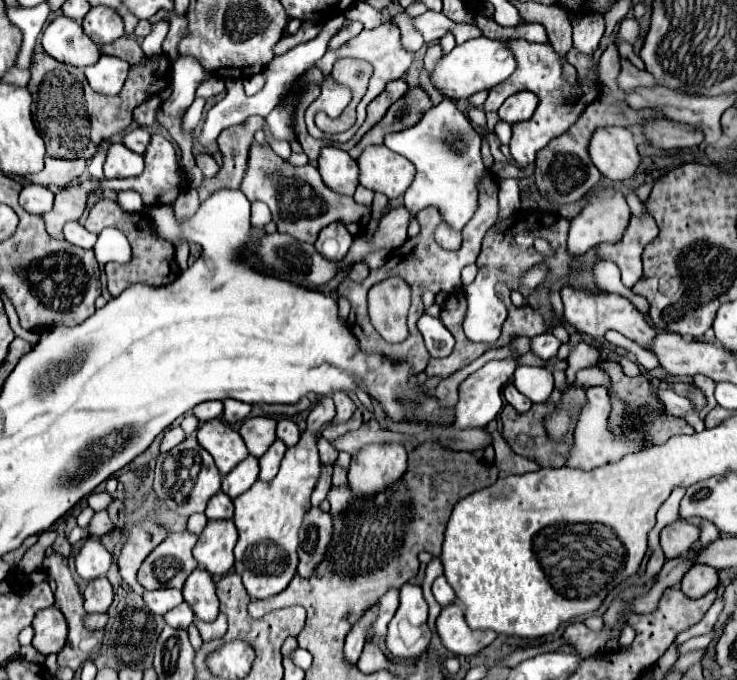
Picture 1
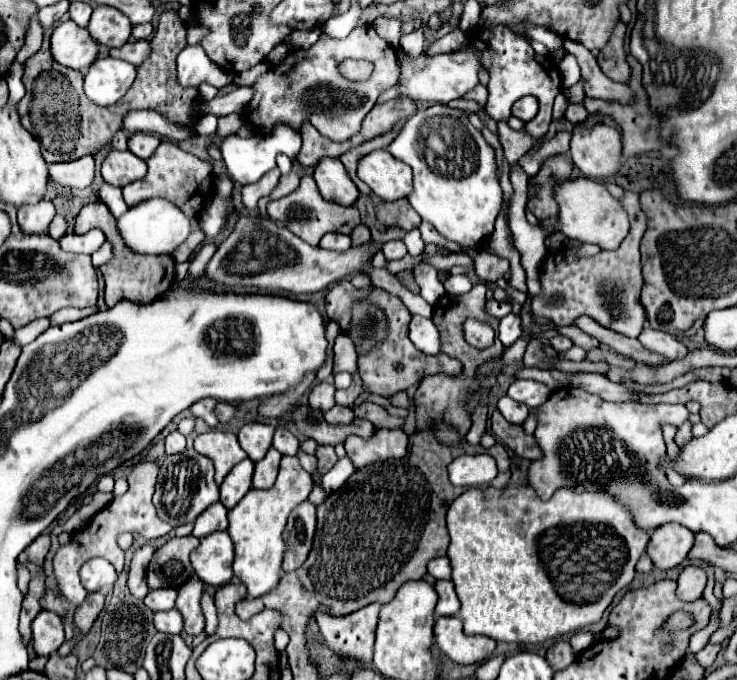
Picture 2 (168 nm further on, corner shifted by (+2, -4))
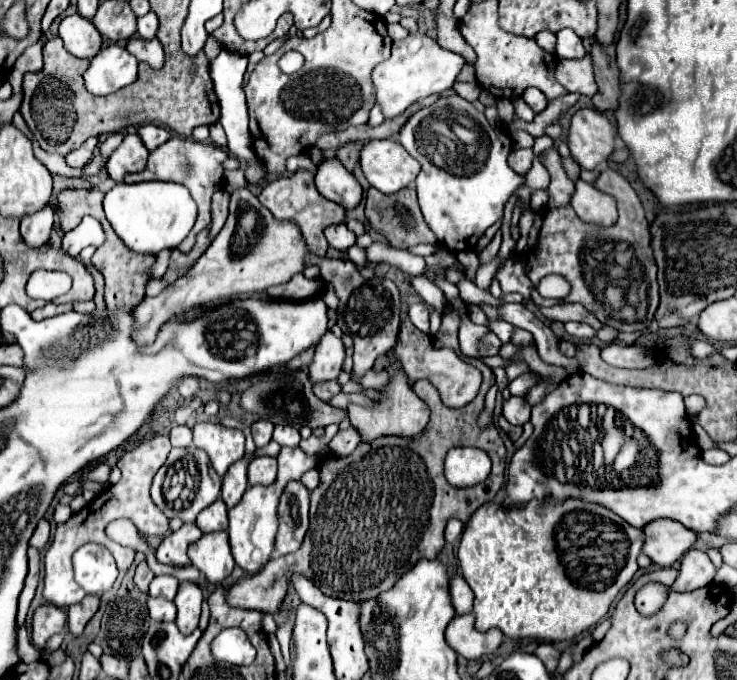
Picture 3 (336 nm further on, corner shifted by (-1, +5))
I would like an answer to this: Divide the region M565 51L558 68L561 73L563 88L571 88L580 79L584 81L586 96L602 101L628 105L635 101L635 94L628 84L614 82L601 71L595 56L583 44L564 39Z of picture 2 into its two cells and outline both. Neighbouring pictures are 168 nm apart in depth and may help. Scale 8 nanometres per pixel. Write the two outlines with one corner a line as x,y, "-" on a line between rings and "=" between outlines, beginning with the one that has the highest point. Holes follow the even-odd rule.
564,39
562,46
567,53
574,54
581,70
586,96
602,101
628,105
635,101
635,94
628,84
614,82
601,71
595,56
583,44
=
564,54
560,64
557,65
562,79
563,88
571,88
574,84
577,84
581,79
581,70
575,58
574,54

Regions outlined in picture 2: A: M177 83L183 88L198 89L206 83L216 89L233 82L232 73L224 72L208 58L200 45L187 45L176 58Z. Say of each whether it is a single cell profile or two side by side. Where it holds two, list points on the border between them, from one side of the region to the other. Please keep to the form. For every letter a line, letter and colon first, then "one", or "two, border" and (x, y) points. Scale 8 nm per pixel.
A: one

